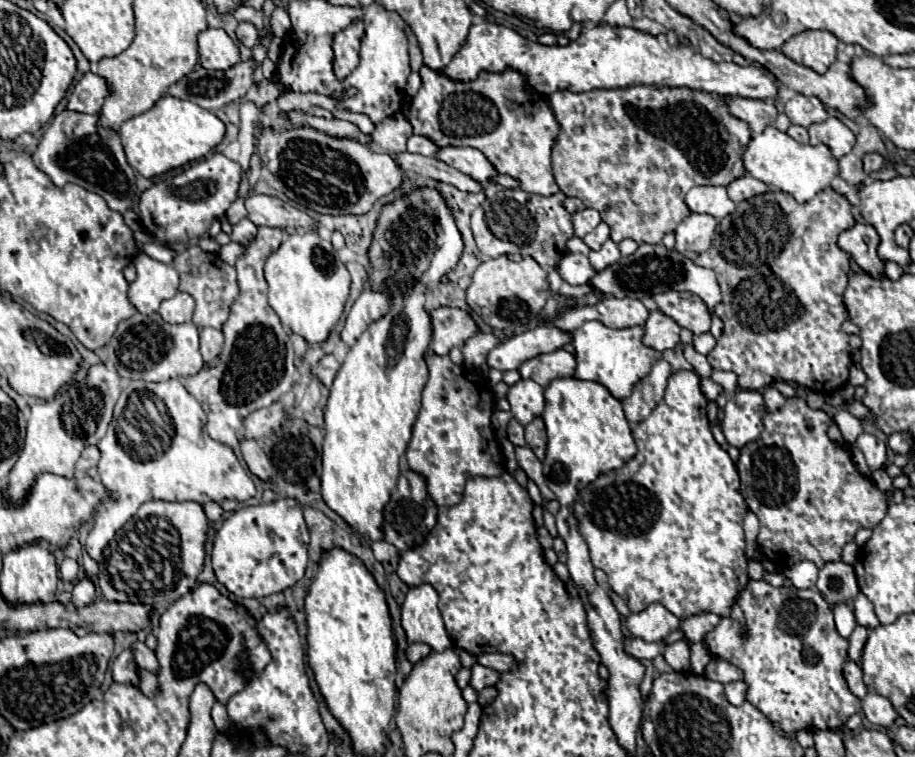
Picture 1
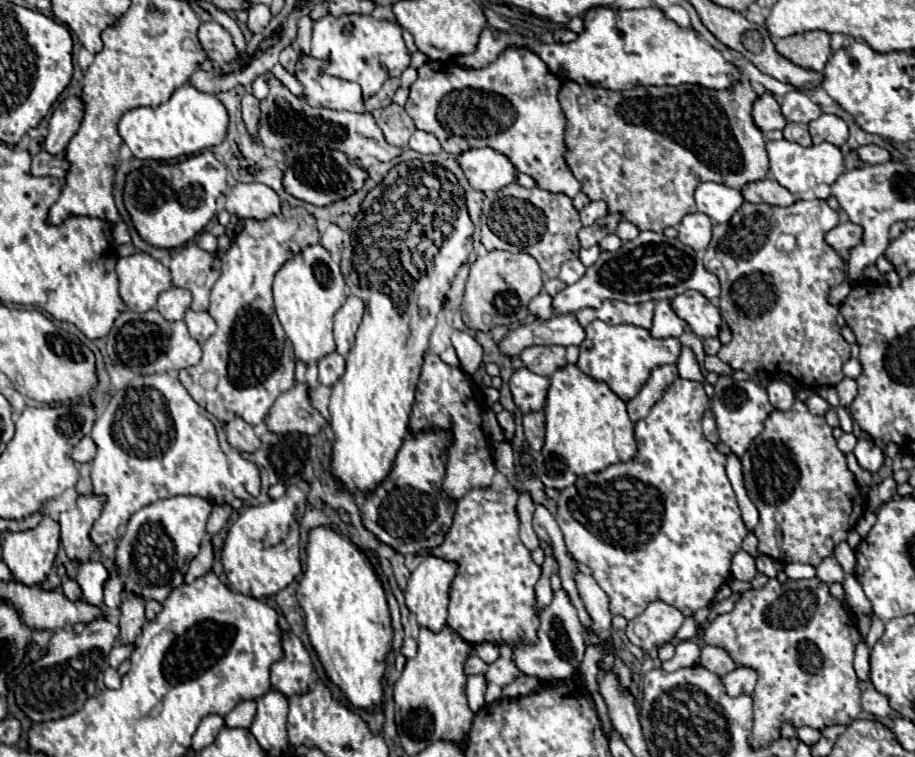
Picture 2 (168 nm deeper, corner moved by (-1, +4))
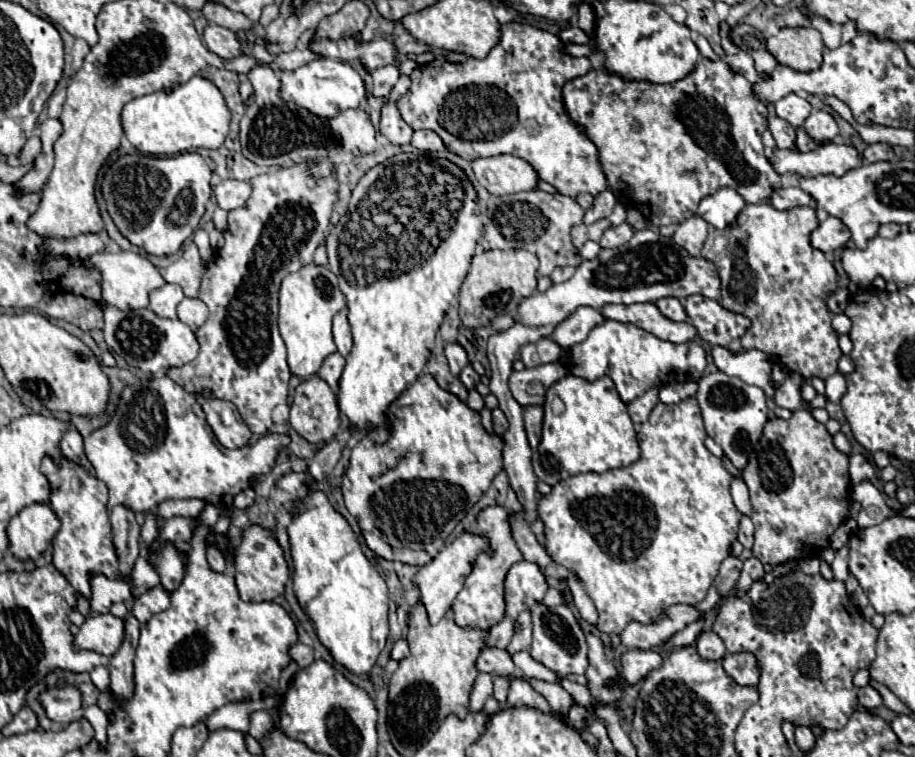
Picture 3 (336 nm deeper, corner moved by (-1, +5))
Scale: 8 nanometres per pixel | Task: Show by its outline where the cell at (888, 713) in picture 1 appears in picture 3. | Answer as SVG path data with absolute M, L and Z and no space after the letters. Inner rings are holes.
M871 685L861 687L861 689L857 691L857 697L859 697L859 703L861 703L865 709L877 709L877 707L883 705L881 695L879 695Z

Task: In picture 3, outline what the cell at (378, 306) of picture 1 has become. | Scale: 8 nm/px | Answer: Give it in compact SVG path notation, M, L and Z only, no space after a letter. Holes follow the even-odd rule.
M347 309L339 311L333 319L333 341L337 345L337 351L347 357L351 347L353 347L353 339L351 339L351 327L347 321Z

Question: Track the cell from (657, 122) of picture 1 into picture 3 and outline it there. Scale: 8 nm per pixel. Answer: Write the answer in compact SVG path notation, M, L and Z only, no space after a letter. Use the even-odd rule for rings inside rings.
M699 59L689 75L667 85L625 81L603 67L591 69L563 87L563 103L569 117L583 125L587 137L597 145L599 161L611 189L615 193L631 189L631 203L655 227L677 225L693 217L699 201L721 187L735 189L745 203L761 203L781 187L779 173L763 155L761 135L767 129L767 107L751 95L751 83L743 75L733 73L721 59Z

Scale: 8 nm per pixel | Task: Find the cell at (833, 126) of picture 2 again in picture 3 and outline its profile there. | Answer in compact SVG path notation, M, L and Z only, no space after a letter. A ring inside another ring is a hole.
M813 111L805 123L803 123L807 135L819 143L825 143L825 141L835 141L839 137L839 127L835 123L835 119L825 113L825 111Z

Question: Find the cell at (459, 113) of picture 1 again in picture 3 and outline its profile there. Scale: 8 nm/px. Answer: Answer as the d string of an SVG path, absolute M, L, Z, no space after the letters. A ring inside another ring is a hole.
M505 23L501 25L501 43L495 45L485 59L467 57L465 63L447 63L447 61L431 61L427 65L419 65L411 73L411 87L405 95L397 99L397 109L401 119L411 125L411 129L431 129L435 131L451 153L467 161L475 161L479 157L493 157L501 153L511 153L535 167L541 181L557 187L559 193L575 197L579 193L597 195L605 189L607 177L599 163L599 151L581 125L573 123L565 113L561 89L567 81L579 75L585 75L591 69L591 61L587 57L573 57L563 51L563 43L557 35L521 23Z

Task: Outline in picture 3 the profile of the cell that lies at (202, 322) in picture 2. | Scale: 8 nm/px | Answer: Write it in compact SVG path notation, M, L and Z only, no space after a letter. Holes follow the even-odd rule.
M185 297L177 307L177 317L191 327L191 331L197 331L205 319L207 319L207 305L201 299L189 299Z

